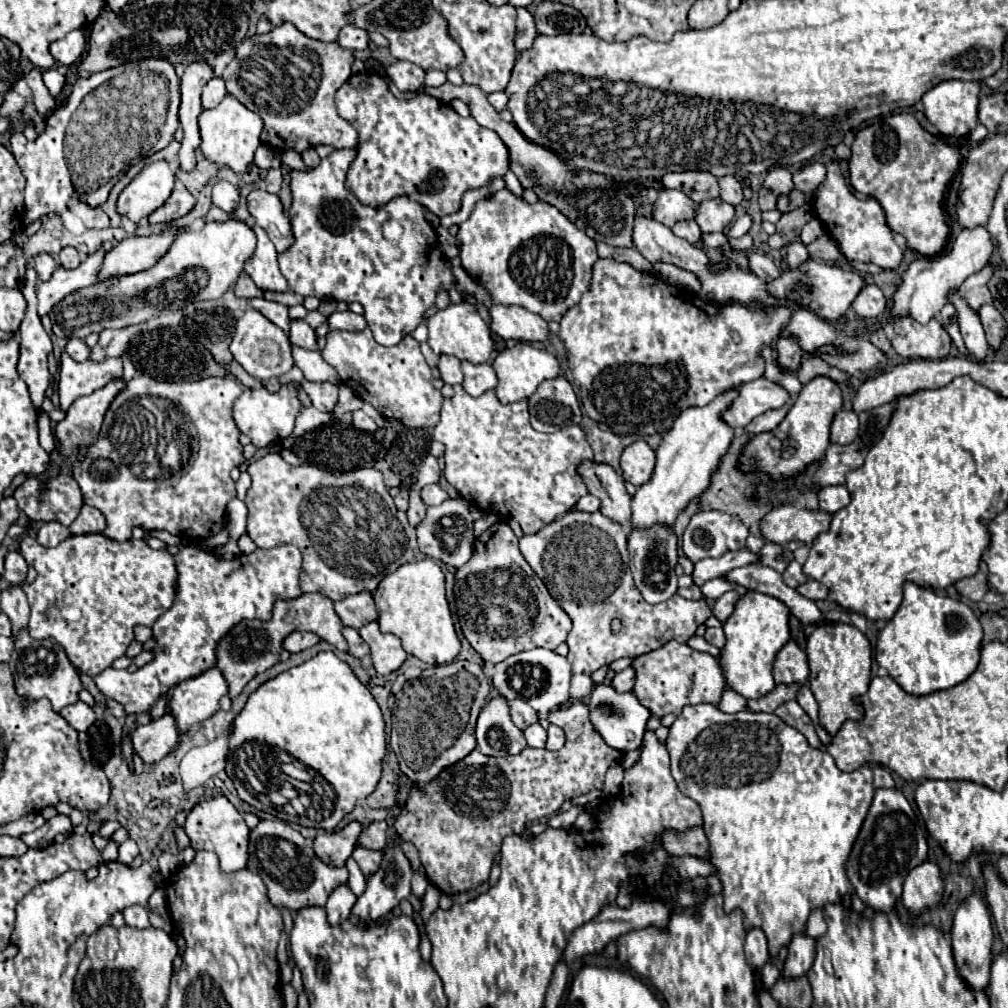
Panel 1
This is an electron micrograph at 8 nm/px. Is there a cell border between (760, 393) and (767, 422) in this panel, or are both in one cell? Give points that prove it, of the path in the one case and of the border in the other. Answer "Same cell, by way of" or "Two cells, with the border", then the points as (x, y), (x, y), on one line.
Two cells, with the border (744, 430), (753, 419), (758, 418), (765, 411), (779, 409), (779, 407), (786, 406), (791, 401)

